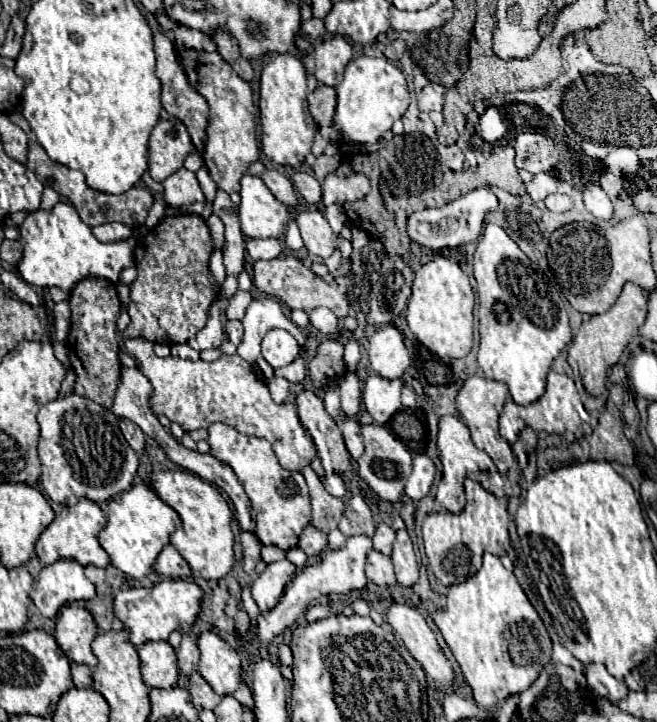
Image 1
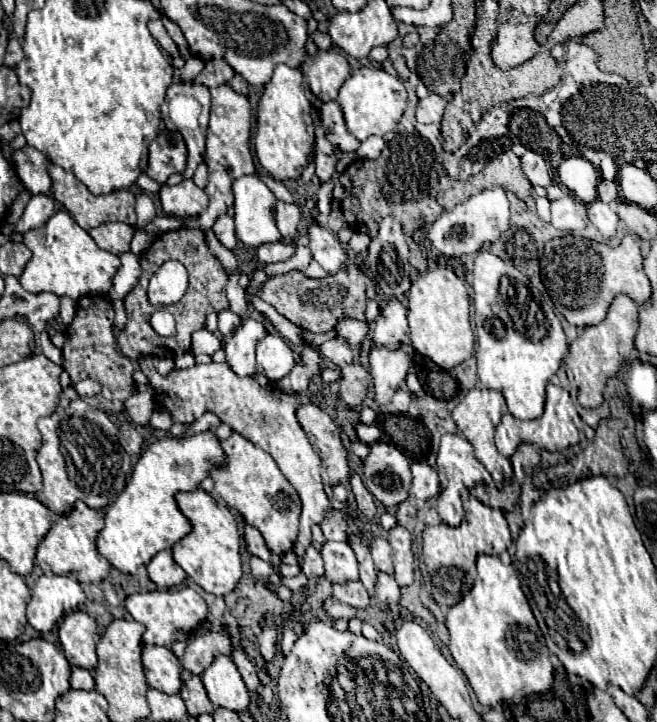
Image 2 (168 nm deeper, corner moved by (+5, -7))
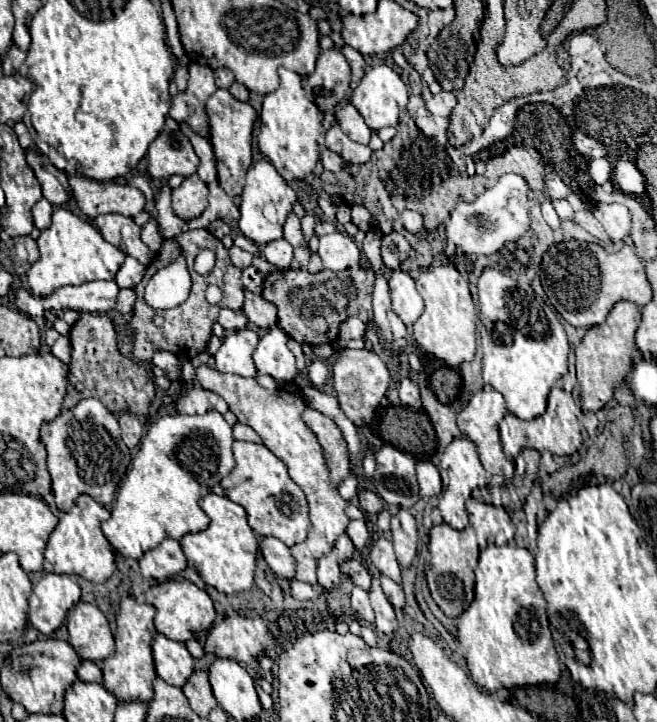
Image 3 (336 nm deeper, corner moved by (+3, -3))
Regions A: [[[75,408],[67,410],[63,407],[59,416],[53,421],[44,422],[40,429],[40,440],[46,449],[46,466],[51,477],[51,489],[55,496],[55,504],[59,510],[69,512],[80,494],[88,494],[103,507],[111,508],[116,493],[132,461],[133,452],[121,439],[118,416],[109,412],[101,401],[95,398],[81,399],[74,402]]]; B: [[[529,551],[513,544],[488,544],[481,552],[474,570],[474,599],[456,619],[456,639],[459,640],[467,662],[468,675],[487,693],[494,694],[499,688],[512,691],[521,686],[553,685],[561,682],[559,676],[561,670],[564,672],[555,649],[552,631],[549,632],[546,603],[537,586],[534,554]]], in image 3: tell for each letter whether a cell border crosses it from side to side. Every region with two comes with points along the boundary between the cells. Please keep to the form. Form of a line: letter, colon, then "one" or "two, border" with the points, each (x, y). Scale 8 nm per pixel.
A: one
B: one

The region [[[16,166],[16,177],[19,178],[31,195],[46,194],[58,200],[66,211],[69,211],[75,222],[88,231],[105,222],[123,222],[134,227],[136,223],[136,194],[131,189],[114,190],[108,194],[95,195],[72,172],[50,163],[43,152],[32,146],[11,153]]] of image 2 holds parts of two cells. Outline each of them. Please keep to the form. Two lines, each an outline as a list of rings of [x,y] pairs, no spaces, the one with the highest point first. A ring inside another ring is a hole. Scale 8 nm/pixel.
[[[28,145],[11,155],[16,166],[16,177],[23,182],[31,195],[52,196],[52,180],[48,172],[50,160],[47,156]]]
[[[49,163],[49,177],[52,180],[52,198],[58,200],[69,211],[75,222],[88,231],[105,222],[123,222],[134,227],[136,223],[136,194],[131,189],[114,190],[108,194],[95,195],[72,172],[66,172],[56,164]]]

